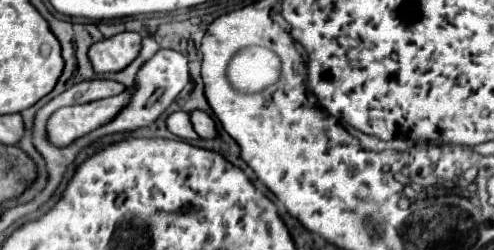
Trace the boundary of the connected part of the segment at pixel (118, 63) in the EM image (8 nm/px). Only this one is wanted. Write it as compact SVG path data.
M120 33L110 39L94 43L88 51L88 57L96 73L116 73L126 69L140 53L142 37L138 33Z

